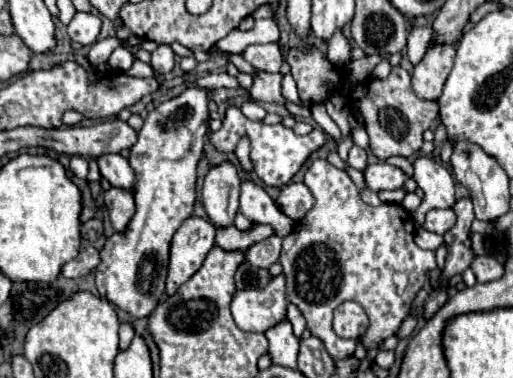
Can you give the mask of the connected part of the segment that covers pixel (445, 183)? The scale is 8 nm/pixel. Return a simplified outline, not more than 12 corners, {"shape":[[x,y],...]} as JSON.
{"shape":[[436,159],[414,161],[424,191],[412,215],[418,227],[428,211],[454,207],[454,179]]}

